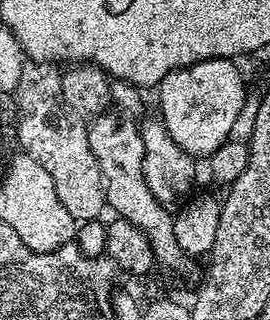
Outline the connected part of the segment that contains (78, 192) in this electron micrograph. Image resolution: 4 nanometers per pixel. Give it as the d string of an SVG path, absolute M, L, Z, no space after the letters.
M33 63L28 70L28 76L21 77L26 91L19 99L17 114L22 119L23 140L28 140L31 153L34 153L34 156L40 156L42 164L46 165L46 169L52 175L52 183L56 187L56 195L60 195L60 203L64 203L68 215L72 215L78 223L96 221L103 216L102 209L107 208L106 185L102 181L100 163L96 155L92 155L92 147L88 147L87 126L78 125L77 119L74 118L77 116L62 97L62 73L54 68L55 66L50 63Z

